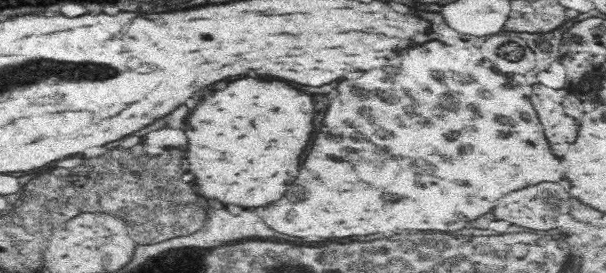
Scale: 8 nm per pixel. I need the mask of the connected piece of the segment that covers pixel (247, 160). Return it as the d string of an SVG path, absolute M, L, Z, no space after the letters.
M245 77L215 91L195 107L183 125L189 139L189 171L195 175L199 193L223 205L239 205L243 209L267 207L281 199L295 177L267 175L297 175L297 157L303 155L313 135L313 113L311 95L283 81Z

